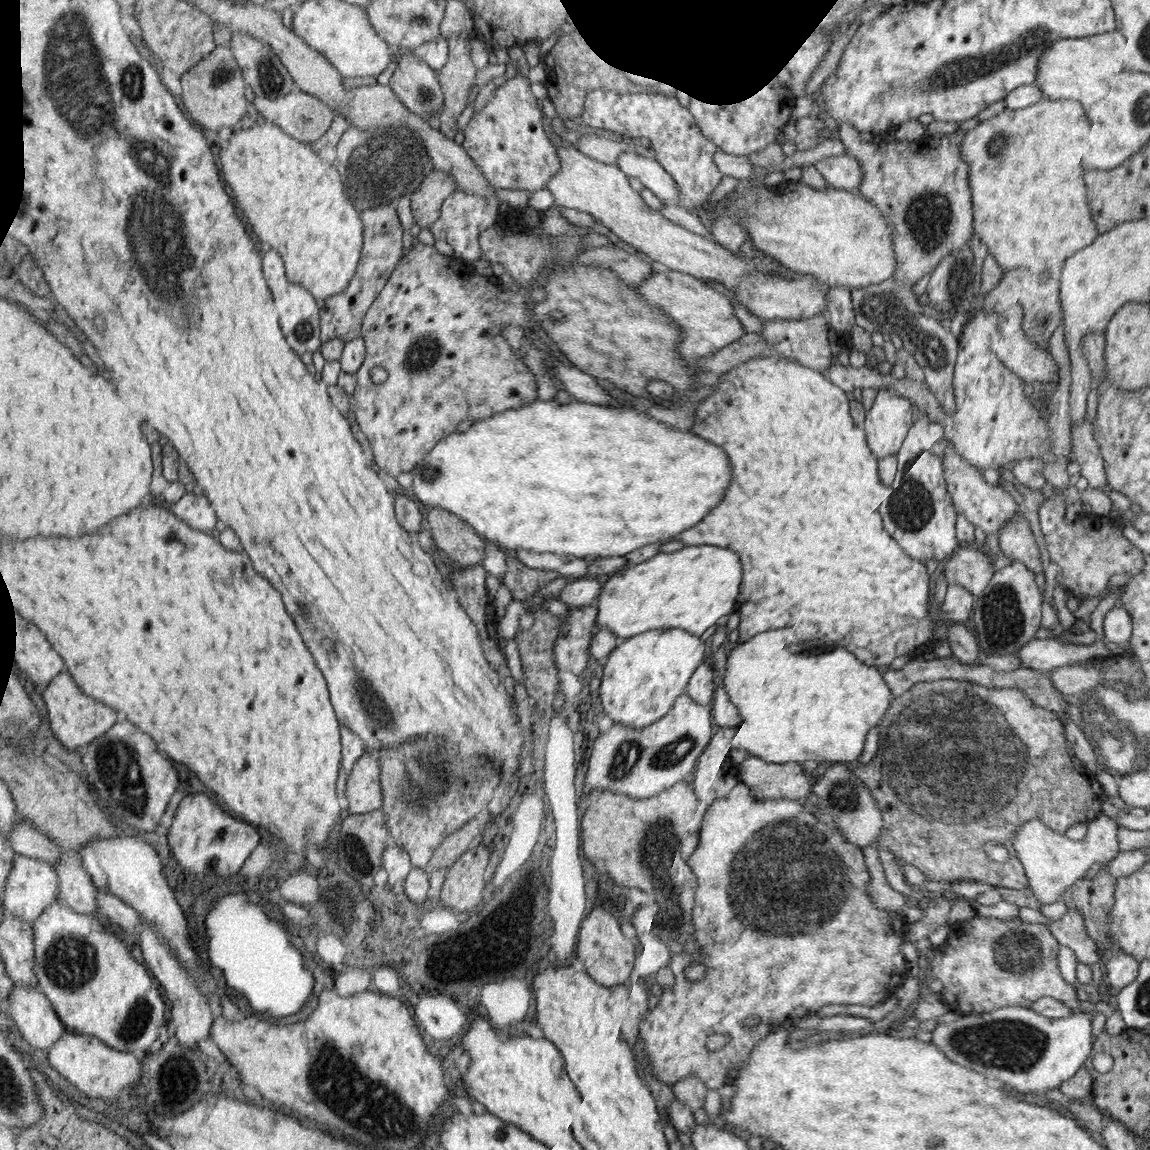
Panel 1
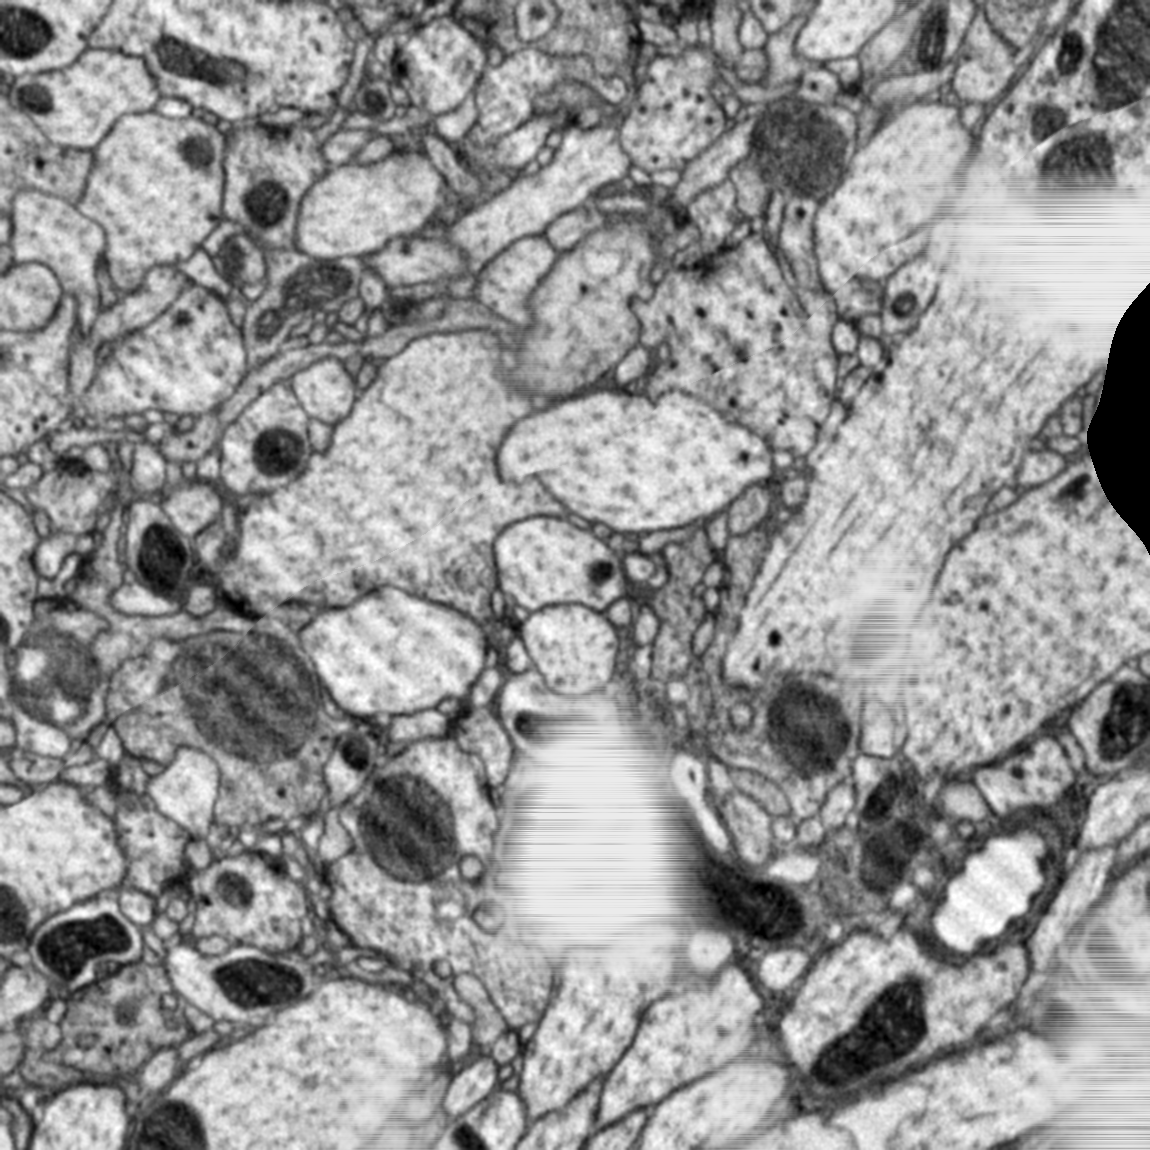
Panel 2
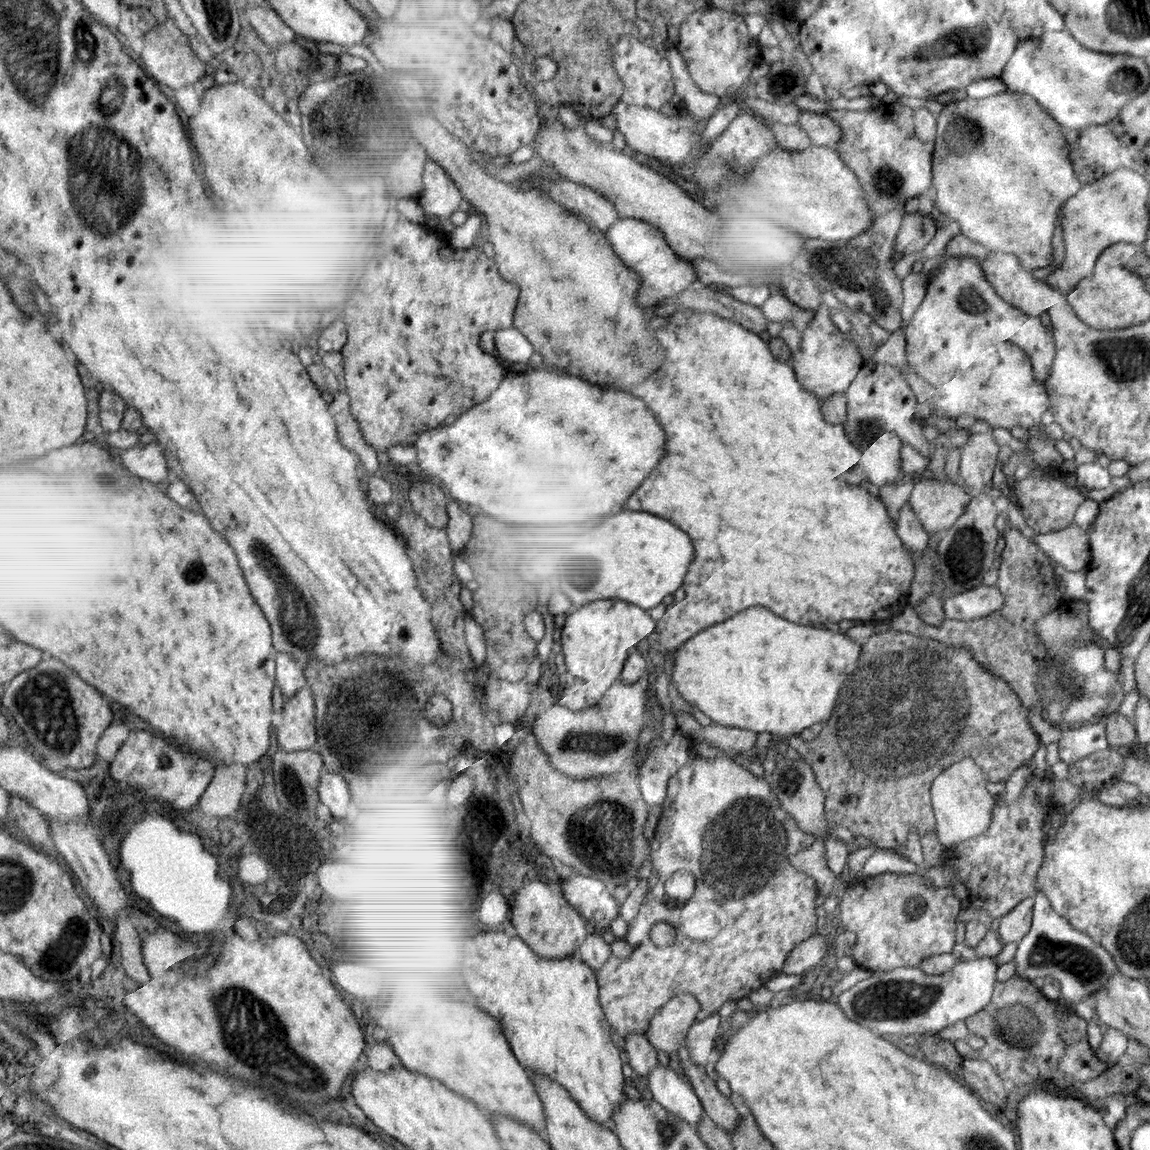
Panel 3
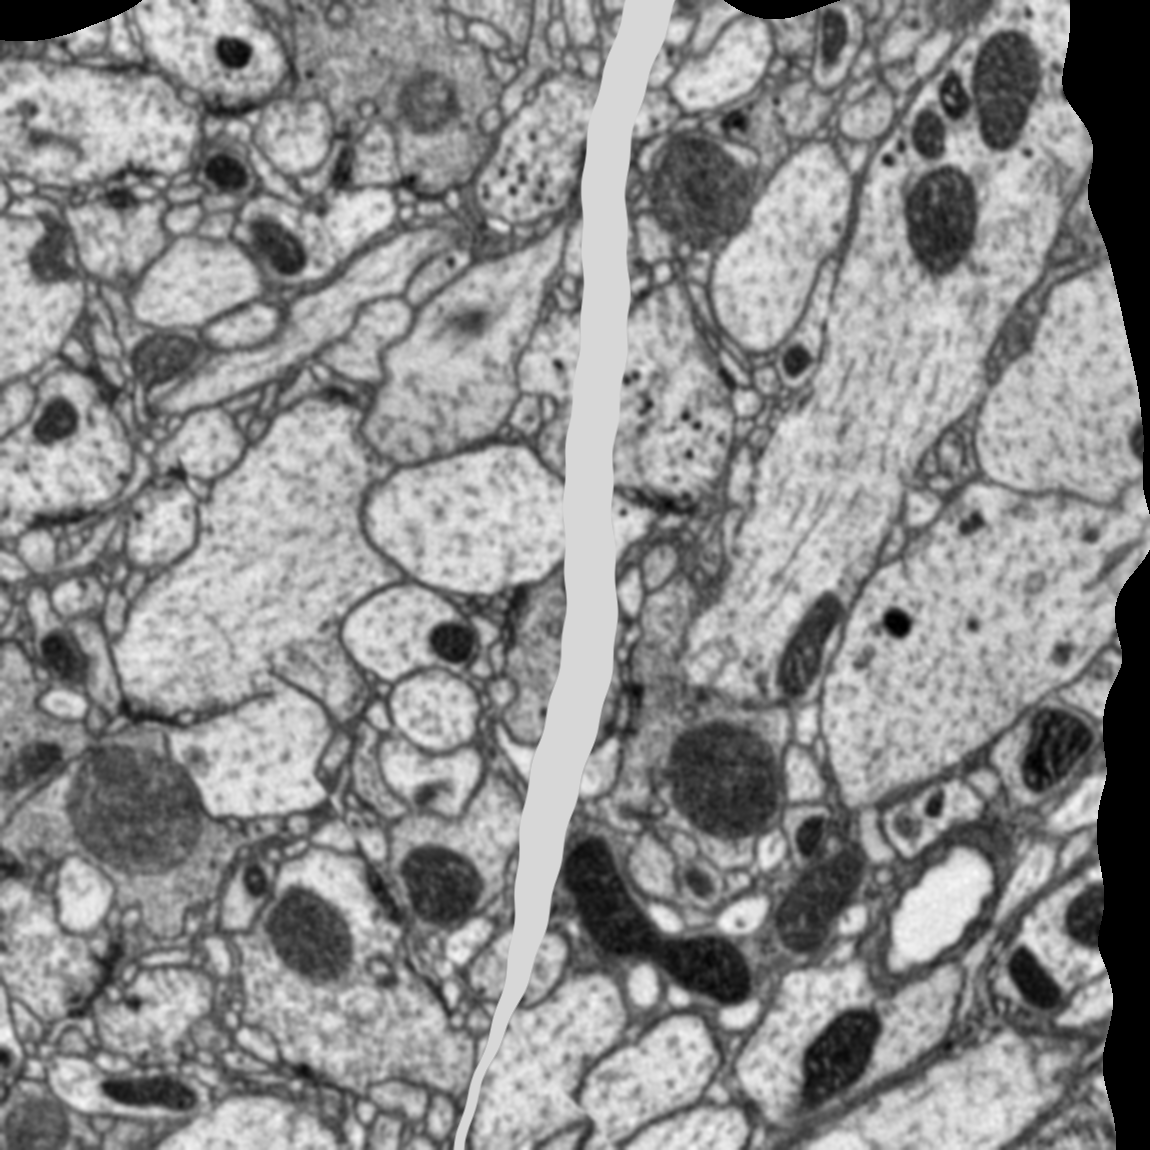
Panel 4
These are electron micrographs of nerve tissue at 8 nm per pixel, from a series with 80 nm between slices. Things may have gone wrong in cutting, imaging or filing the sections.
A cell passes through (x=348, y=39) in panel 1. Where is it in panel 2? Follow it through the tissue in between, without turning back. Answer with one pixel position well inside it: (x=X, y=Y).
(x=851, y=13)

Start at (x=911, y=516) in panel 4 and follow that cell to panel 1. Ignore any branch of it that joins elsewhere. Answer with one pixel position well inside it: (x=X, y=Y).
(x=196, y=511)

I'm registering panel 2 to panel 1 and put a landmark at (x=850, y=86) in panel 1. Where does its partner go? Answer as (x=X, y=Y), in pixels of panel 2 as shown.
(x=342, y=61)

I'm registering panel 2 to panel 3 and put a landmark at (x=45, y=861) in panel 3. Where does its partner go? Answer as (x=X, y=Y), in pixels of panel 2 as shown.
(x=1131, y=864)

